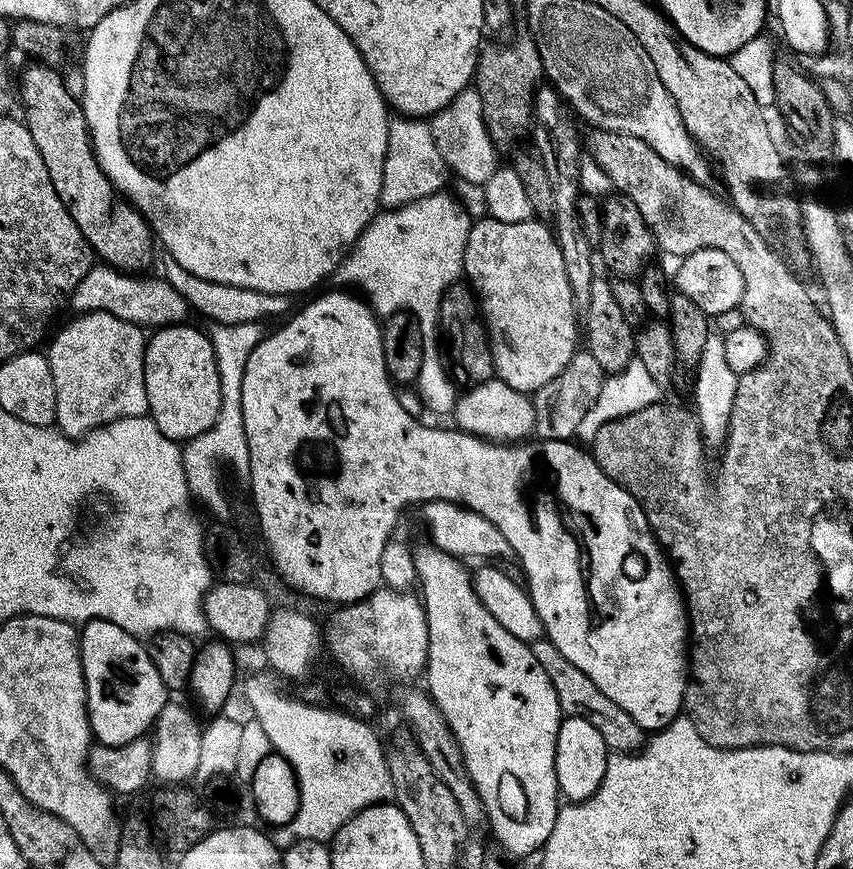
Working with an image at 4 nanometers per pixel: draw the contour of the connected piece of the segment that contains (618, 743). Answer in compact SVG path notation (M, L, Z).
M547 638L539 641L538 659L554 686L560 703L560 711L565 717L586 718L586 722L590 722L598 730L598 734L602 734L608 749L616 754L635 753L645 743L646 733L644 729L636 725L634 718L630 718L630 714L623 712L613 700L606 698L606 694L602 694L602 690L598 690L598 686L594 686L594 682L590 682L590 678L582 674L578 666L570 663Z

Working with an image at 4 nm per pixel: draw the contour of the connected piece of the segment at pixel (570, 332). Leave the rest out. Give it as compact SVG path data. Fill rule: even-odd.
M535 218L526 222L477 219L471 225L465 244L463 275L480 305L492 347L495 375L515 392L534 394L546 386L546 382L564 369L566 362L570 362L572 355L578 351L578 313L572 303L562 250L557 246L549 225Z

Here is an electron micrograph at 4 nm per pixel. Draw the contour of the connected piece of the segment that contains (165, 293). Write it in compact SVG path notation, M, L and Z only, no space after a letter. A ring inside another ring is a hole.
M103 262L89 268L86 278L78 282L70 297L70 308L76 314L109 312L111 316L122 318L145 330L183 324L189 319L188 314L190 315L187 301L165 279L151 280L148 274L129 274L118 268L110 268Z

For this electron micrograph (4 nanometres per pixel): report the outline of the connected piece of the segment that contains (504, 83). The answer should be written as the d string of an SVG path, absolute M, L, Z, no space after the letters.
M524 34L521 40L508 44L483 45L477 53L474 87L483 103L484 124L497 149L504 150L527 133L534 115L535 90L542 77L541 58L531 35Z

